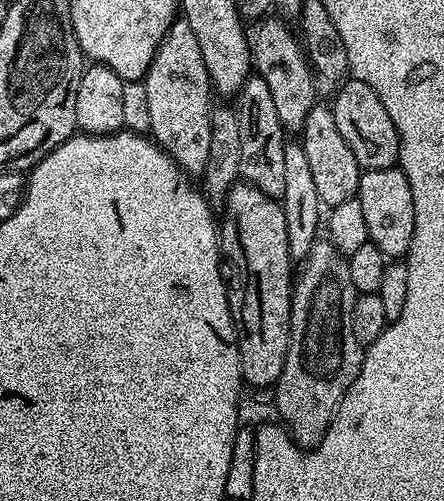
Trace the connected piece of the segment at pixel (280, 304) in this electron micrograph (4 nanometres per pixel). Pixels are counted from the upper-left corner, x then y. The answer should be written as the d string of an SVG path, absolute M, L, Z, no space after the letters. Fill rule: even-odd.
M237 182L228 189L228 198L222 205L228 225L223 225L222 240L234 251L240 252L236 260L236 288L234 284L235 304L232 310L236 339L240 346L240 375L243 383L253 390L268 390L275 385L282 374L282 366L286 362L288 335L290 334L290 318L292 317L292 293L294 291L294 261L290 254L290 246L286 242L286 214L284 205L275 196L267 196L247 182Z

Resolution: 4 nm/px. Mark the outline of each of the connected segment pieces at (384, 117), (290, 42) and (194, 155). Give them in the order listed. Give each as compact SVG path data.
M348 78L337 88L340 89L336 97L330 100L334 122L338 122L338 130L342 138L346 138L346 146L350 146L354 158L358 158L361 169L393 167L400 159L400 135L394 122L390 122L390 114L386 114L386 106L382 106L382 98L378 98L378 94L374 94L374 90L361 80Z
M268 19L259 21L260 29L256 36L254 32L251 37L252 67L255 75L260 76L262 82L266 82L270 98L274 102L274 110L278 113L278 122L282 122L285 133L299 133L306 122L306 114L310 114L312 107L318 103L317 81L314 79L312 65L304 55L304 46L299 35L293 29L291 32L288 29L291 27L283 19Z
M178 18L170 26L142 83L146 86L150 109L151 139L167 156L174 158L176 165L189 177L203 177L206 157L210 155L214 89L206 62L202 62L198 38L194 38L194 30L190 30L187 20Z

